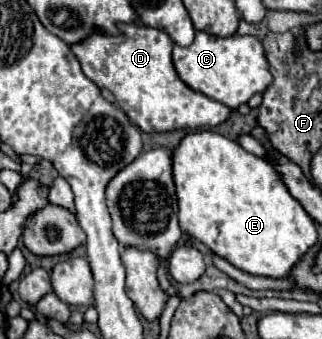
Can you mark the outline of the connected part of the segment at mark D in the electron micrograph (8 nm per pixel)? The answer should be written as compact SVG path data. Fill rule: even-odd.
M143 23L119 25L121 35L91 35L85 43L71 45L83 73L97 85L115 95L117 105L145 133L167 133L179 129L217 127L225 123L231 109L185 85L171 61L173 41L169 35Z

